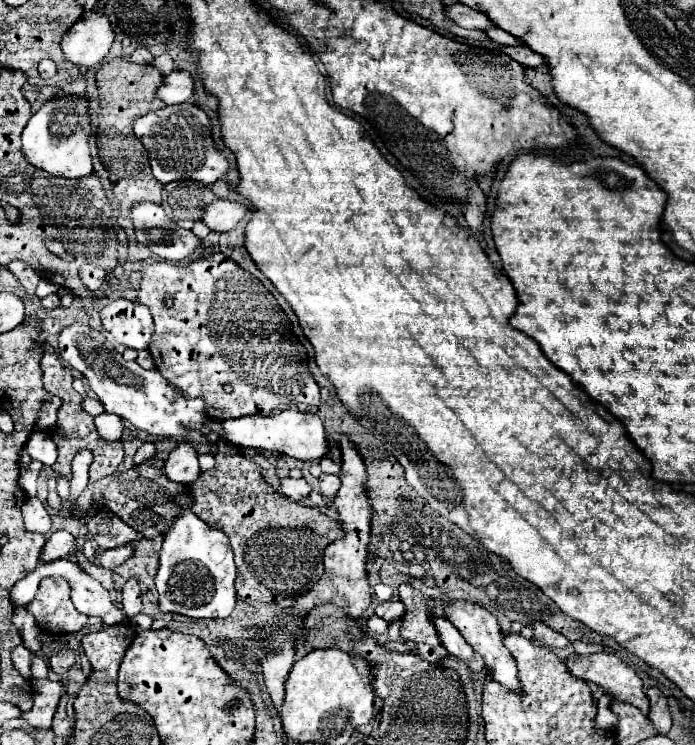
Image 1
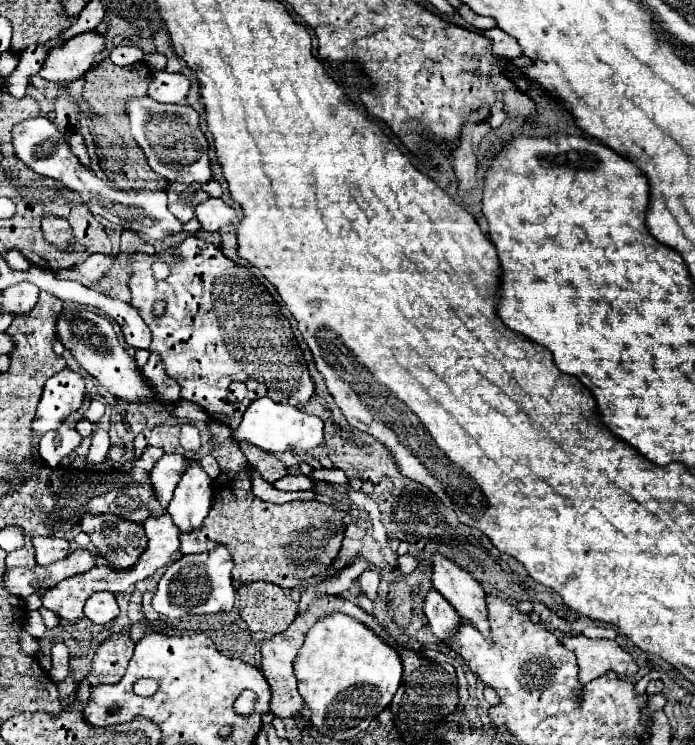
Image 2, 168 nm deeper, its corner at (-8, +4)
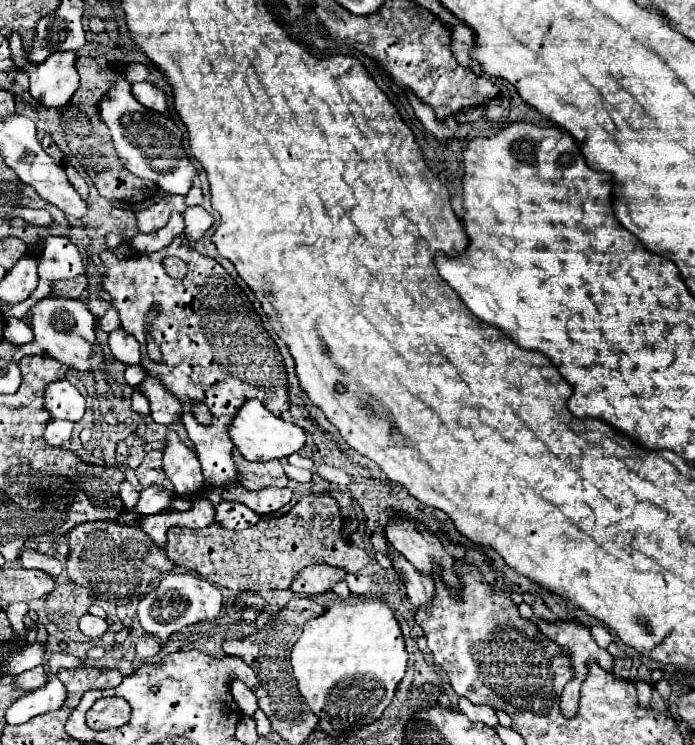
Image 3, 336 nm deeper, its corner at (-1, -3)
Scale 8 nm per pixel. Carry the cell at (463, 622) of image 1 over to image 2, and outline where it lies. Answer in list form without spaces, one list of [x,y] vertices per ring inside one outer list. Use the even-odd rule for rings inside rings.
[[[435,554],[433,560],[433,574],[431,582],[433,586],[451,602],[451,606],[457,610],[457,614],[483,632],[483,636],[489,636],[489,622],[487,622],[487,604],[485,604],[485,592],[473,576],[457,566],[455,562]]]

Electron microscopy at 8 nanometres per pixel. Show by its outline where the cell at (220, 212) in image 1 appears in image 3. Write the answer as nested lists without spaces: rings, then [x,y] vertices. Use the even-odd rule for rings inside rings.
[[[188,207],[184,211],[184,221],[186,221],[184,235],[188,241],[198,241],[214,225],[214,217],[204,207]]]

